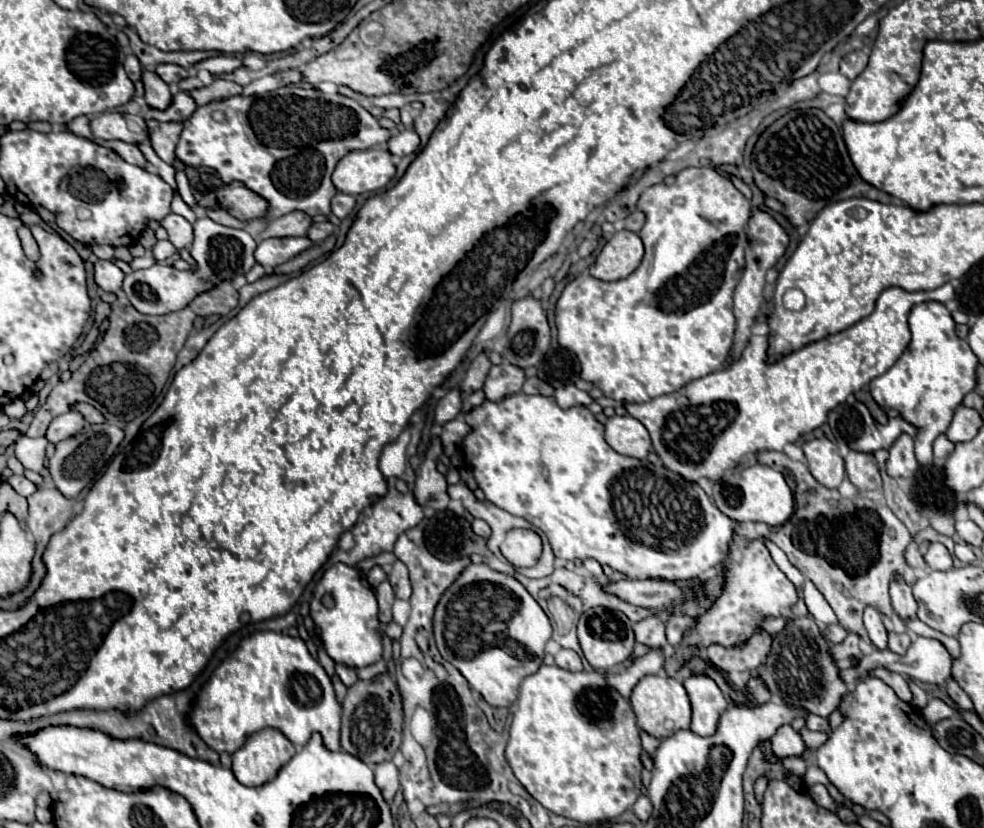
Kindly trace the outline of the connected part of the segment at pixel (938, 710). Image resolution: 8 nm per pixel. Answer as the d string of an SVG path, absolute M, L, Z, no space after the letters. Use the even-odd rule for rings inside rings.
M930 699L930 703L922 709L922 717L926 719L926 723L931 727L936 725L938 721L942 721L942 719L952 717L952 713L954 711L940 699Z

